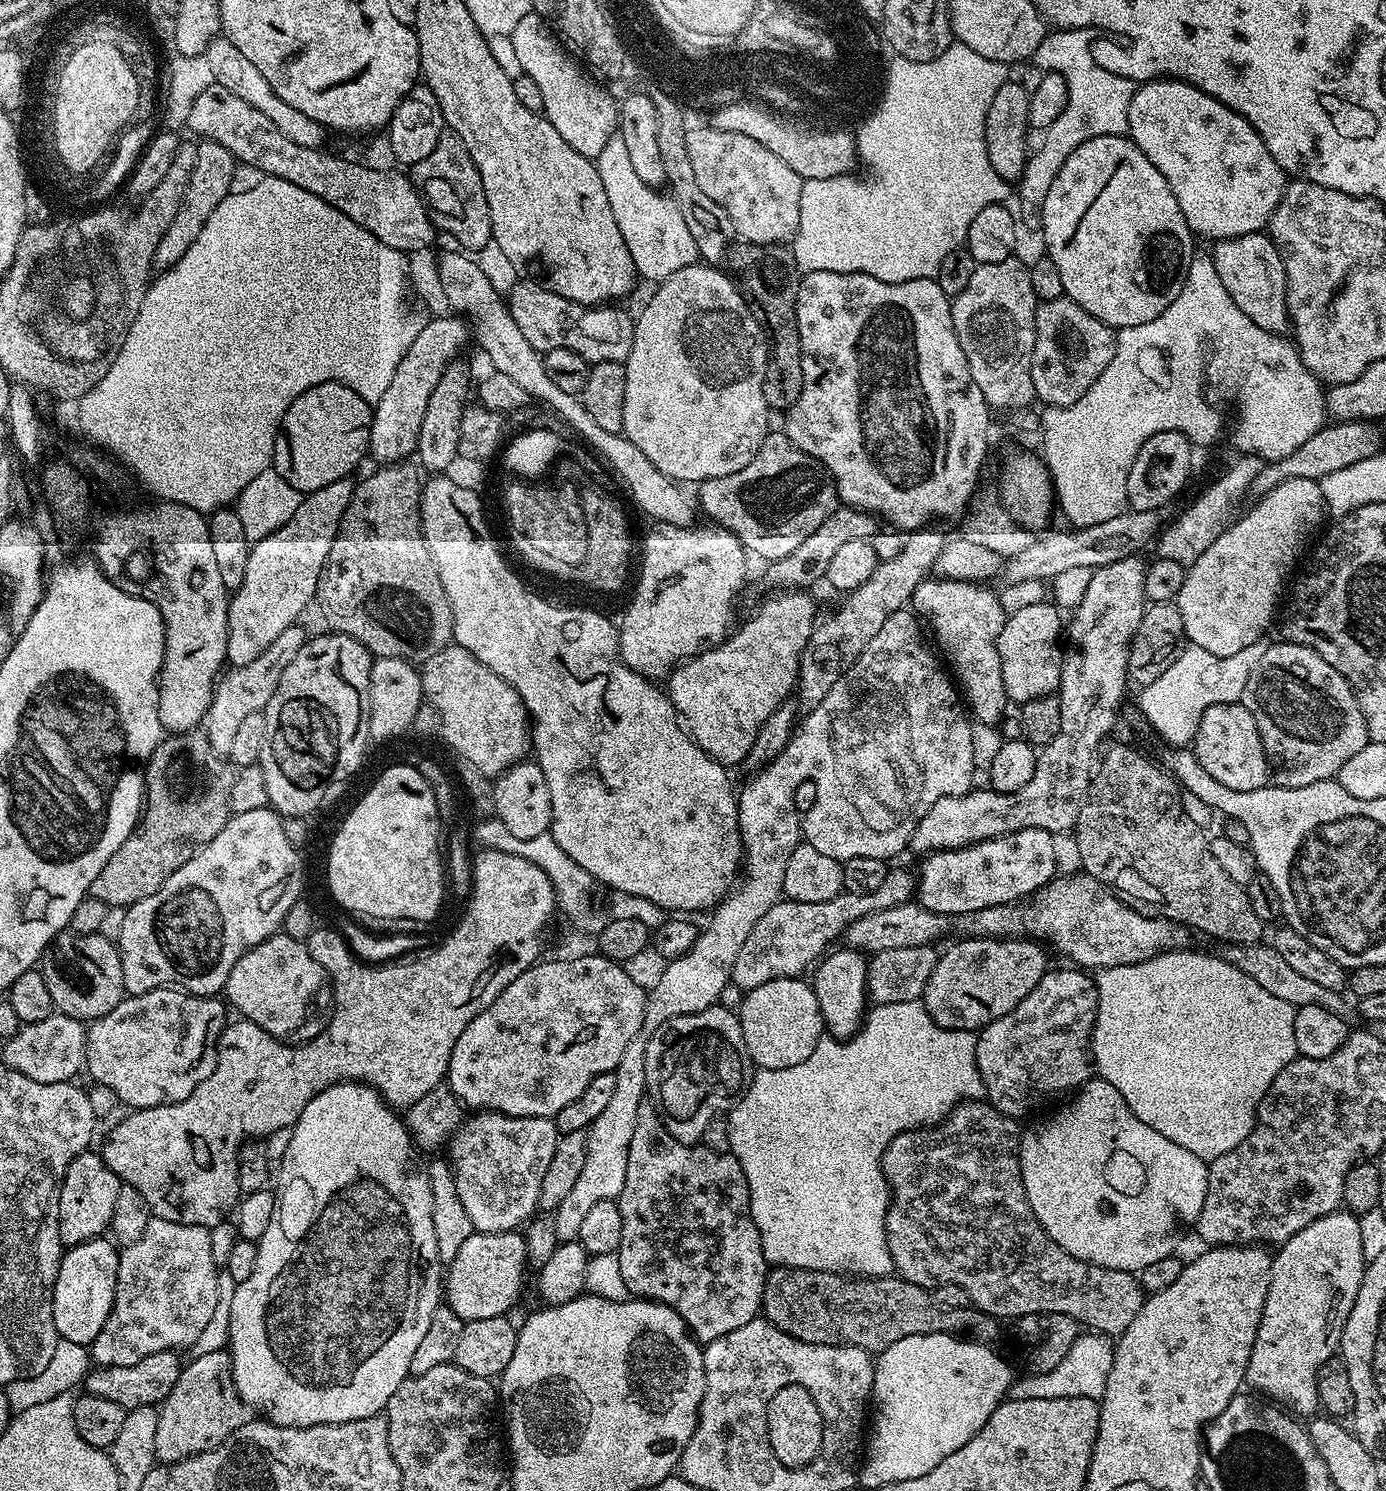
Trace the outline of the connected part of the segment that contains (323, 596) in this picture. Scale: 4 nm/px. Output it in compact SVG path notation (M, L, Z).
M401 462L398 464L385 464L377 467L377 472L372 472L365 478L361 484L357 483L352 489L352 497L350 498L350 506L346 506L346 514L342 514L342 522L340 523L340 529L338 534L334 538L334 546L330 546L330 554L328 555L328 561L326 566L322 570L320 575L320 581L316 587L316 598L314 601L315 607L320 607L320 612L324 615L324 620L329 625L327 626L333 632L341 632L343 636L349 636L354 638L358 642L362 642L362 646L366 646L368 651L372 653L373 657L379 658L385 656L386 658L402 658L409 662L423 662L426 658L430 658L430 654L438 654L438 650L442 650L448 644L453 643L452 639L452 611L450 610L450 598L446 598L446 590L442 586L442 578L438 578L438 566L434 566L434 558L430 554L430 546L426 546L426 538L424 537L424 531L422 530L422 522L420 521L420 493L422 491L422 479L420 480L421 473L417 471L415 467L411 468L411 463Z

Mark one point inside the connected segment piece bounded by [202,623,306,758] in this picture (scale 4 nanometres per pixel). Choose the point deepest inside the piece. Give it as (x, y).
(245, 690)

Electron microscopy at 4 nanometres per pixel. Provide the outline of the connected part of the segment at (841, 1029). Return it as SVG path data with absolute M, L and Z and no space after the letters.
M840 946L829 951L815 965L816 977L811 977L810 983L817 994L827 1035L835 1036L837 1040L847 1040L849 1036L856 1035L866 1015L866 1005L870 1000L867 990L868 963L865 953Z

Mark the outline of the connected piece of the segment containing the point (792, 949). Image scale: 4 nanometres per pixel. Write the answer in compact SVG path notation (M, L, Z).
M892 866L886 874L886 882L882 882L882 886L878 886L871 896L842 891L826 902L781 899L779 904L770 906L770 910L758 918L758 926L750 930L750 938L746 938L742 950L738 950L731 983L740 989L749 990L771 979L799 977L808 967L809 971L843 937L844 931L858 922L858 918L883 908L909 903L915 890L916 876L904 868Z

